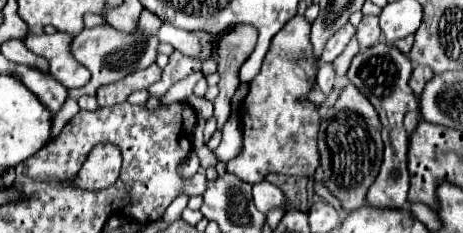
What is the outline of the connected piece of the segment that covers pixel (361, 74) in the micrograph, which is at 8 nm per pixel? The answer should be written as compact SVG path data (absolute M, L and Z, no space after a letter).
M379 42L373 48L361 50L347 72L349 80L361 90L361 94L373 104L377 110L381 124L383 124L383 142L385 142L385 156L375 178L367 192L367 202L377 208L403 208L407 202L409 190L409 174L407 174L407 150L409 150L409 136L411 130L417 128L421 122L419 102L409 88L409 78L413 72L413 64L407 56L403 56L395 46Z

